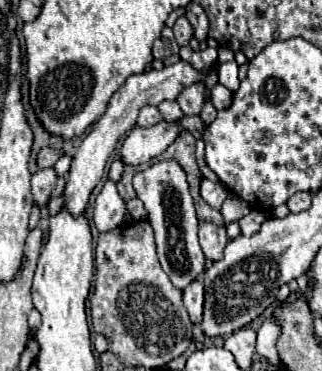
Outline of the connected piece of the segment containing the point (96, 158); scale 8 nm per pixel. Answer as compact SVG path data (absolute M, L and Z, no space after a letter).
M179 60L177 64L167 66L163 70L149 70L149 72L133 74L131 78L127 78L127 82L113 94L113 98L111 98L111 102L107 106L107 112L93 124L91 132L85 136L85 140L81 142L81 146L75 150L73 164L71 164L71 170L69 170L69 180L67 180L65 190L63 190L65 206L69 208L69 212L77 216L77 214L81 214L85 210L87 200L89 200L89 194L99 184L111 152L115 150L119 138L123 134L127 134L135 126L137 116L139 116L139 110L145 104L157 106L161 100L175 100L181 94L183 88L191 86L195 82L203 82L203 78L209 76L211 72L217 72L217 64L207 66L203 70L197 70L189 62Z

